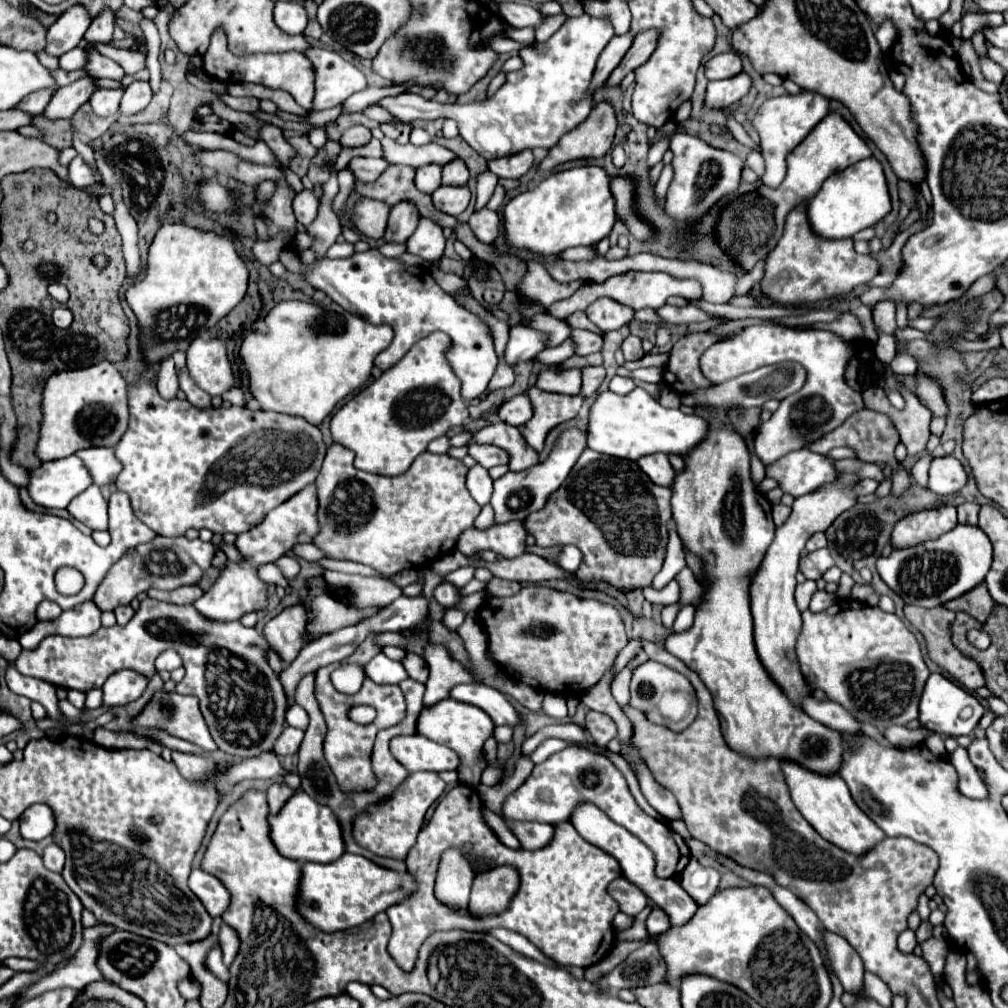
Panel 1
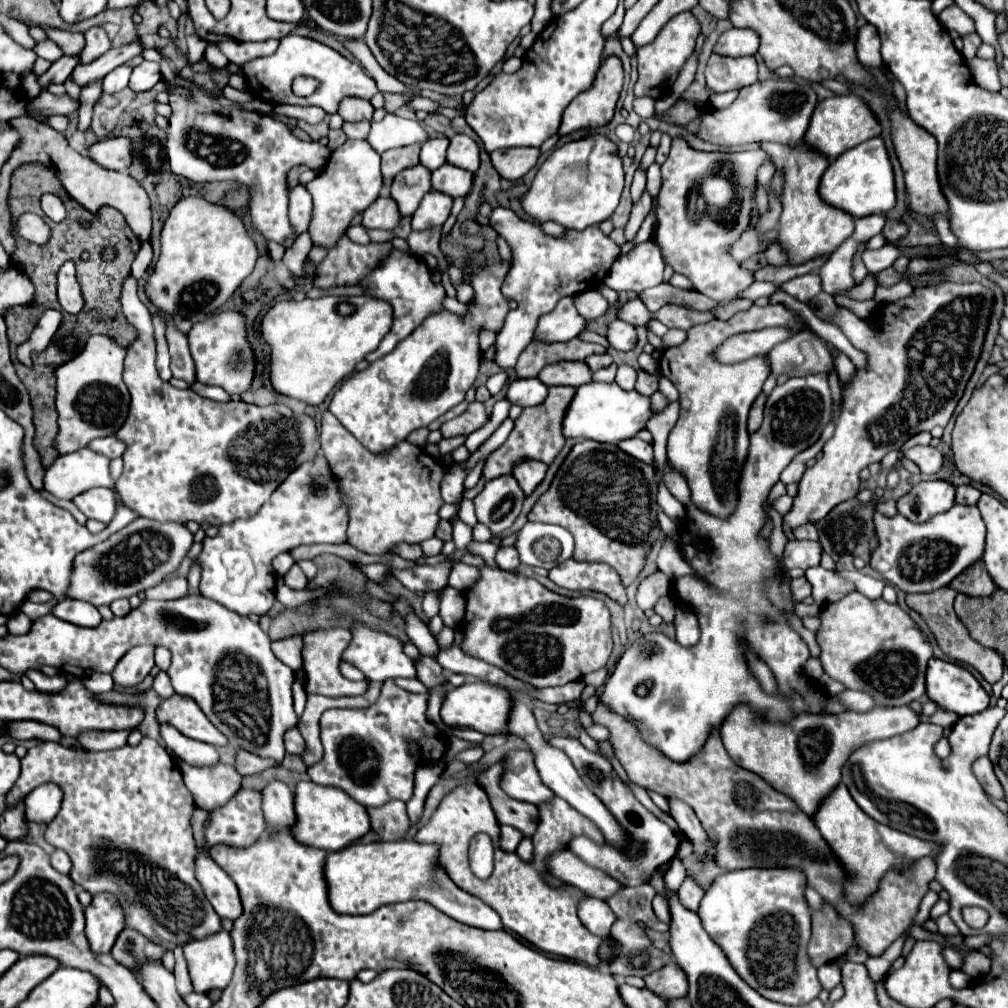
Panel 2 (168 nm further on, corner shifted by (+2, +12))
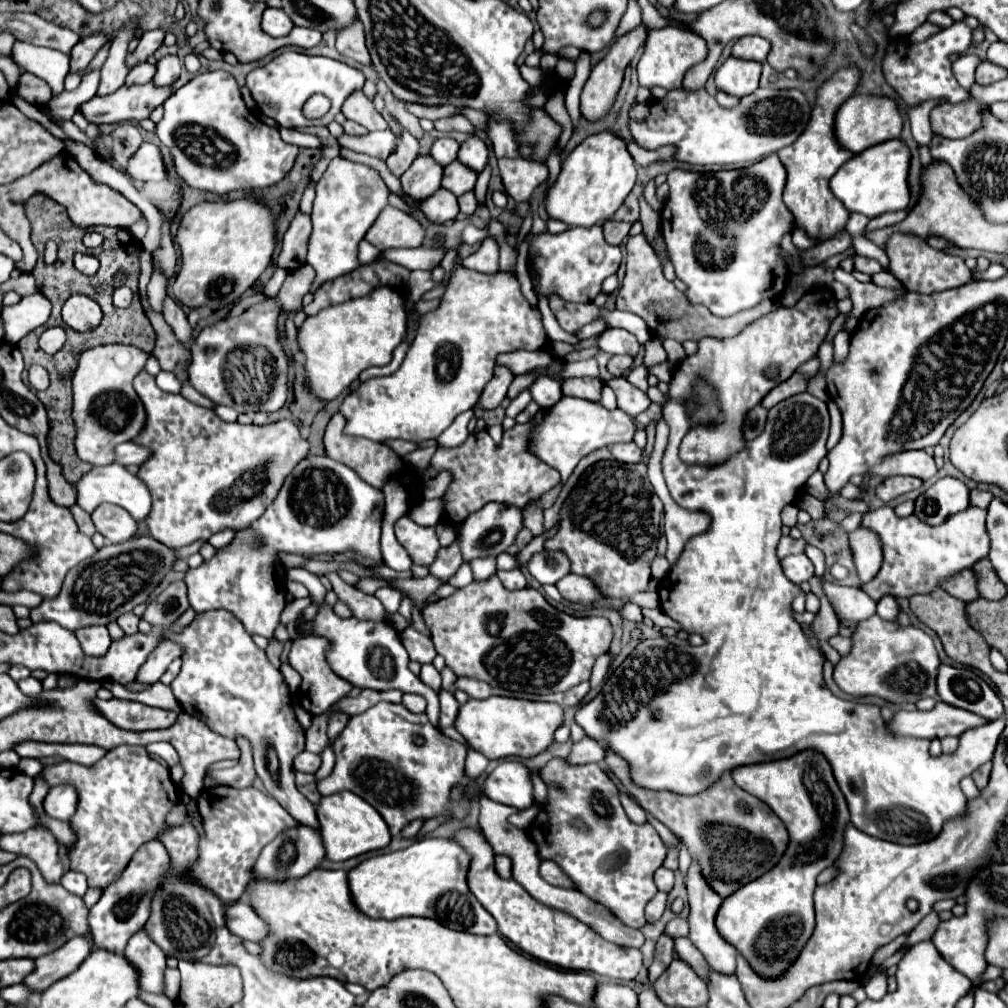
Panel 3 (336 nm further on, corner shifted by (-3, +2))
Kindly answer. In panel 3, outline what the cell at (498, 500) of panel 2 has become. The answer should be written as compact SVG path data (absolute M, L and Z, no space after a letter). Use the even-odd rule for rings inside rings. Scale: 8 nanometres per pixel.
M489 502L489 506L483 506L481 510L473 512L459 530L463 560L469 562L479 556L499 556L501 552L509 550L521 528L523 528L523 516L521 510L517 510L517 506L501 506L499 502Z

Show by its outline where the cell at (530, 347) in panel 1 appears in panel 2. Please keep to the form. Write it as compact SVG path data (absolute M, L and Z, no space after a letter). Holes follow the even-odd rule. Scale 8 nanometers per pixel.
M564 298L556 304L548 316L540 316L534 340L540 342L566 342L576 338L586 328L586 320L572 308L572 298Z

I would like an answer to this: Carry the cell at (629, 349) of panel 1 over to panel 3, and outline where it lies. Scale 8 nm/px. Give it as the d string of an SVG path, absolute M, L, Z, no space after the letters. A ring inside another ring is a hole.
M609 328L607 332L601 334L597 346L603 350L603 352L609 352L609 354L629 354L629 356L637 356L639 352L639 342L637 338L627 332L627 330L621 330L621 328Z

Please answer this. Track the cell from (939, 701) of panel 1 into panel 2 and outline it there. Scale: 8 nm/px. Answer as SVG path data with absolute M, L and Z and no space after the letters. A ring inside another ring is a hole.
M940 658L928 660L926 694L940 708L952 710L958 716L978 714L990 704L988 692L970 670Z

